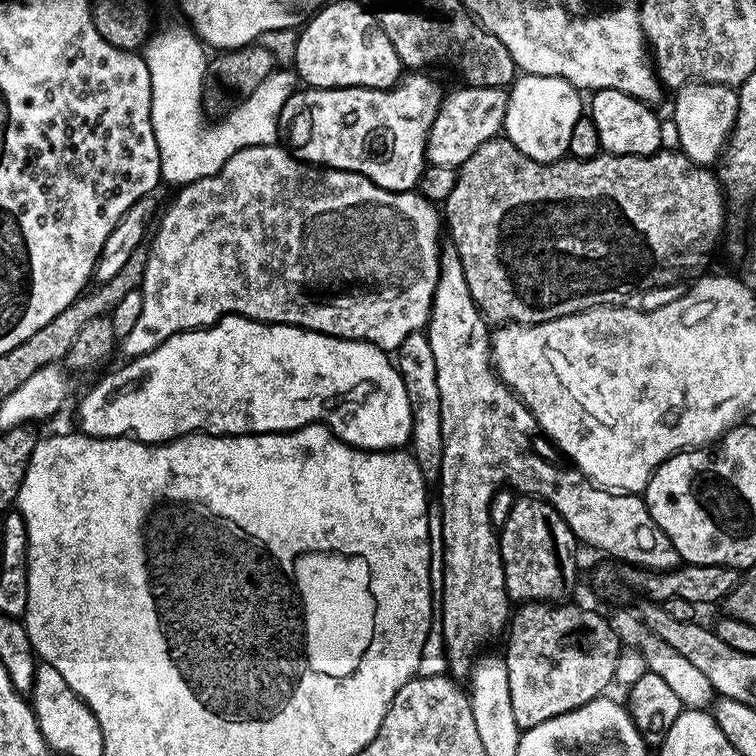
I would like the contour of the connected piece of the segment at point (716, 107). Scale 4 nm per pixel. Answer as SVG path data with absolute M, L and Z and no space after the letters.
M694 80L675 89L674 96L676 101L672 104L672 120L676 123L679 151L695 164L715 165L738 118L739 91L726 84L708 84L705 80Z

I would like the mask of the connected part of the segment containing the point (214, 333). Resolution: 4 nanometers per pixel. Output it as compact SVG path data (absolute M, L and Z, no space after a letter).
M224 316L208 328L195 328L189 332L179 332L162 346L150 350L150 354L129 359L128 364L113 370L104 376L80 400L79 431L85 436L122 436L133 440L141 440L143 444L167 444L169 440L177 440L179 436L208 433L218 436L255 436L257 432L292 432L307 424L324 424L342 442L351 448L359 448L366 452L387 452L400 450L412 438L412 411L410 398L406 398L406 386L396 369L393 357L365 340L343 340L337 336L327 336L321 332L312 332L309 328L297 328L295 324L266 324L263 320L251 320L245 316Z

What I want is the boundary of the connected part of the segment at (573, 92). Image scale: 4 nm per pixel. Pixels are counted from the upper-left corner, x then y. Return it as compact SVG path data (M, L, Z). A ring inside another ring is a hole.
M520 74L512 81L507 93L503 135L514 142L514 146L518 146L522 154L543 164L553 164L555 160L565 159L574 122L578 122L582 115L581 93L578 89L557 76Z

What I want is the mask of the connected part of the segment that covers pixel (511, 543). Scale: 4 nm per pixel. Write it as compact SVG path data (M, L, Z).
M521 495L513 499L503 528L499 529L500 557L504 563L504 581L509 597L516 602L560 602L576 580L578 541L558 510L536 496Z

